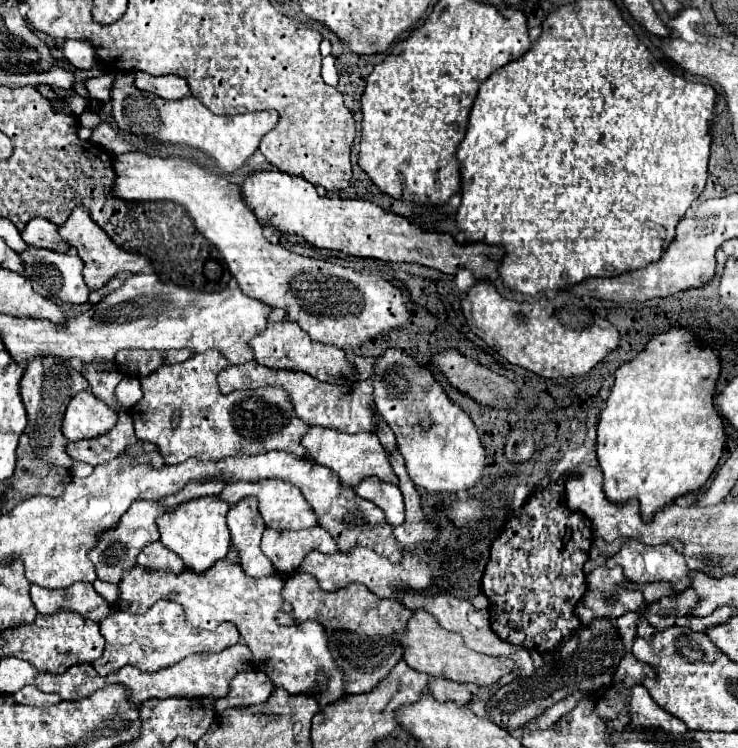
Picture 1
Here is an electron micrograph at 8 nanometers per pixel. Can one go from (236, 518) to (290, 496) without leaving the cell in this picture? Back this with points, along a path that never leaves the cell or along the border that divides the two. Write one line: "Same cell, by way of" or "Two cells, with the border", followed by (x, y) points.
Two cells, with the border (230, 506), (236, 505), (237, 503), (239, 503), (239, 501), (245, 499), (245, 497), (256, 497), (259, 513), (260, 516), (264, 519), (266, 528)

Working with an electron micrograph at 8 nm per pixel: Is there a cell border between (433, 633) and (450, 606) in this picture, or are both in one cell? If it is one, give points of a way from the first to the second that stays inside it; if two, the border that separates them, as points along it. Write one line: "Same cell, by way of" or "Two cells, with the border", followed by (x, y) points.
Two cells, with the border (414, 610), (420, 609), (430, 613), (439, 622), (441, 627), (444, 627), (447, 631), (461, 634), (465, 645), (468, 645), (469, 649), (485, 654)

